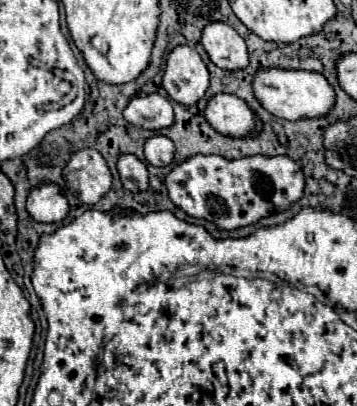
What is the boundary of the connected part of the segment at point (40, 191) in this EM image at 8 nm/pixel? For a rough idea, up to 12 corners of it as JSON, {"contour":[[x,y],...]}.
{"contour":[[57,184],[31,190],[27,212],[37,222],[61,222],[69,202]]}

